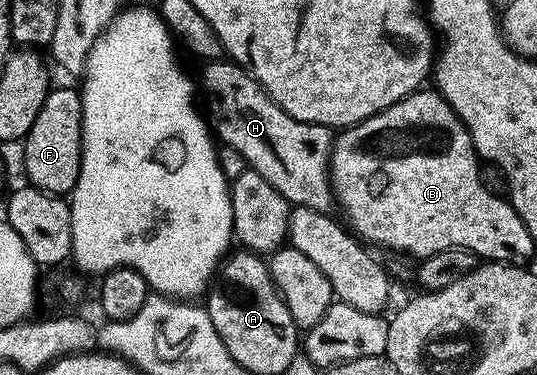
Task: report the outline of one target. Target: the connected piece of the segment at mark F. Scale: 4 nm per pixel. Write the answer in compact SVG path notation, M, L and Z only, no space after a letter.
M53 87L34 126L30 126L28 135L22 141L24 147L24 172L28 175L27 183L33 188L53 194L71 193L78 182L80 173L80 127L82 126L81 93L72 88Z

